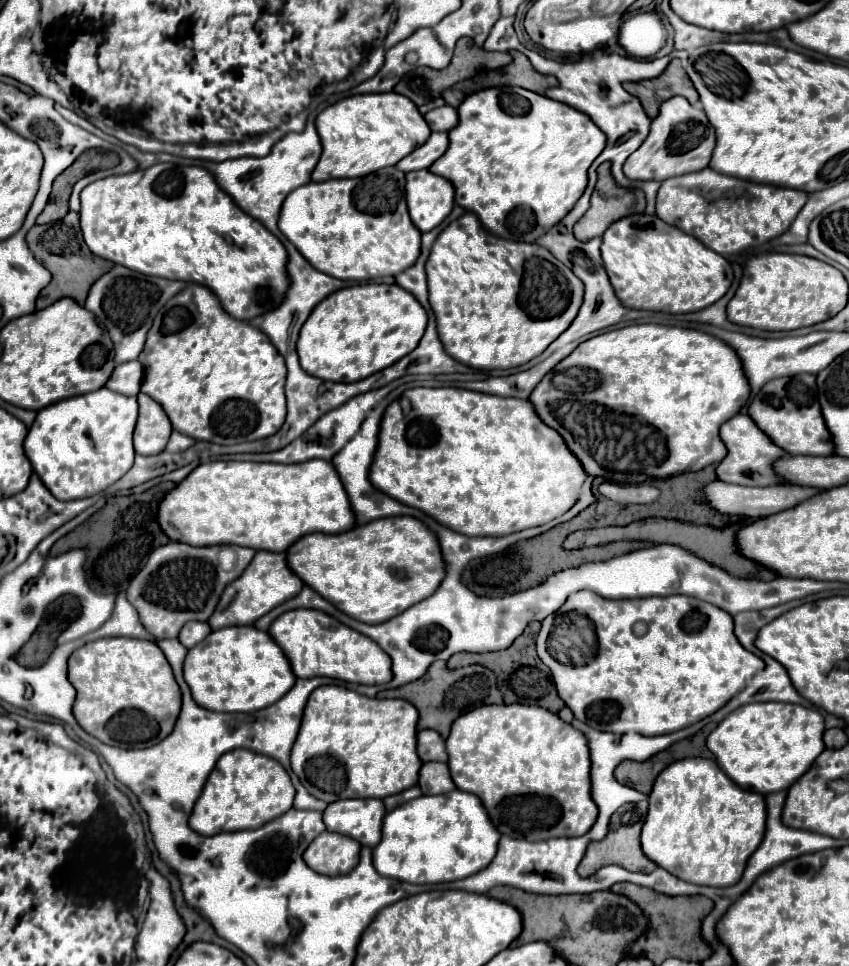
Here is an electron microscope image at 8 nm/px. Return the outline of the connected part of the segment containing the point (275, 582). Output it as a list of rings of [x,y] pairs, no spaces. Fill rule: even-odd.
[[[258,551],[248,569],[228,585],[220,597],[220,603],[208,623],[212,629],[220,627],[232,627],[232,625],[252,625],[256,623],[262,615],[272,611],[276,605],[282,605],[284,601],[292,599],[294,595],[300,593],[304,587],[304,581],[288,567],[286,553],[272,553],[272,551]]]

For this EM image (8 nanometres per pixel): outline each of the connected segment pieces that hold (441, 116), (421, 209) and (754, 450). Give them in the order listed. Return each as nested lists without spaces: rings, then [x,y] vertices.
[[[444,105],[444,107],[436,107],[436,109],[428,111],[424,115],[424,119],[432,131],[450,131],[458,123],[458,113],[454,107]]]
[[[428,169],[406,173],[406,203],[412,223],[422,231],[438,227],[454,207],[454,189]]]
[[[738,413],[736,417],[728,419],[720,427],[720,437],[728,447],[728,455],[716,467],[720,481],[734,485],[748,485],[748,487],[770,487],[782,483],[782,477],[774,469],[774,463],[780,461],[786,455],[786,451],[778,447],[760,427],[756,427],[756,423],[746,413]]]

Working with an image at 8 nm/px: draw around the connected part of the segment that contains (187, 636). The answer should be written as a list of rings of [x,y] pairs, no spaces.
[[[188,621],[188,623],[182,627],[178,639],[180,639],[180,643],[182,643],[184,647],[192,649],[192,647],[198,645],[200,641],[204,641],[204,637],[208,637],[210,631],[212,631],[212,629],[210,629],[210,625],[208,625],[206,621]]]

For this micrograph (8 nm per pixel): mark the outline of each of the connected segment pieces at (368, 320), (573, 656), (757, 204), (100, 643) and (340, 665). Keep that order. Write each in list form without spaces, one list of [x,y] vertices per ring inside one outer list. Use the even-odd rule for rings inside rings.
[[[364,283],[320,301],[300,329],[298,357],[306,373],[324,381],[360,381],[412,353],[426,329],[424,307],[400,285]]]
[[[578,591],[568,597],[560,613],[562,615],[554,617],[554,627],[546,637],[546,645],[540,647],[538,635],[538,655],[550,667],[558,695],[574,711],[574,717],[600,731],[666,735],[694,725],[724,707],[758,671],[764,669],[764,661],[754,653],[744,651],[736,639],[732,615],[712,603],[704,603],[694,597],[670,595],[642,599],[606,599],[592,591]]]
[[[702,169],[662,181],[658,189],[656,215],[668,225],[676,225],[684,233],[694,235],[712,251],[734,255],[746,247],[756,247],[782,235],[788,225],[792,225],[806,199],[808,195],[798,189],[750,182],[716,173],[714,169]],[[728,183],[732,185],[726,187]]]
[[[116,599],[116,607],[112,617],[94,633],[86,635],[88,643],[68,659],[68,679],[76,687],[76,703],[74,703],[74,717],[82,725],[84,731],[94,735],[96,739],[104,741],[106,745],[120,745],[124,749],[142,749],[160,743],[168,733],[172,733],[174,723],[180,715],[182,695],[180,687],[174,679],[172,667],[164,657],[162,649],[154,643],[154,637],[146,631],[134,605],[128,599]]]
[[[292,609],[282,613],[268,629],[280,649],[286,653],[292,671],[300,679],[332,677],[350,683],[380,685],[392,679],[392,659],[370,637],[350,629],[324,611]]]

